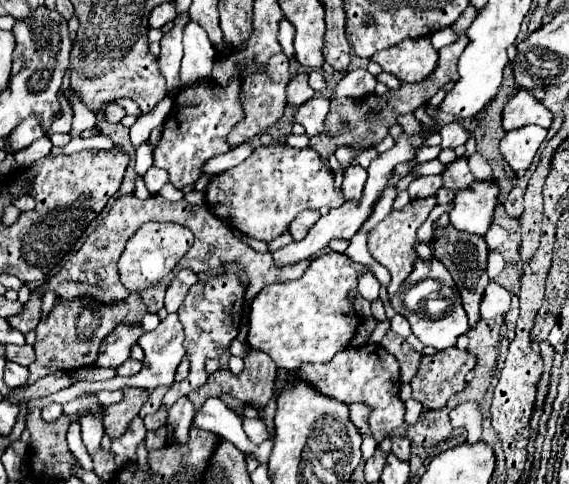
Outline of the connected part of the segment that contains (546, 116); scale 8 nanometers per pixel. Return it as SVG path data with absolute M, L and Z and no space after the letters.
M517 90L517 94L507 100L501 118L503 118L501 120L503 130L521 128L527 124L537 124L537 126L549 128L553 114L539 100L535 100L529 90Z

